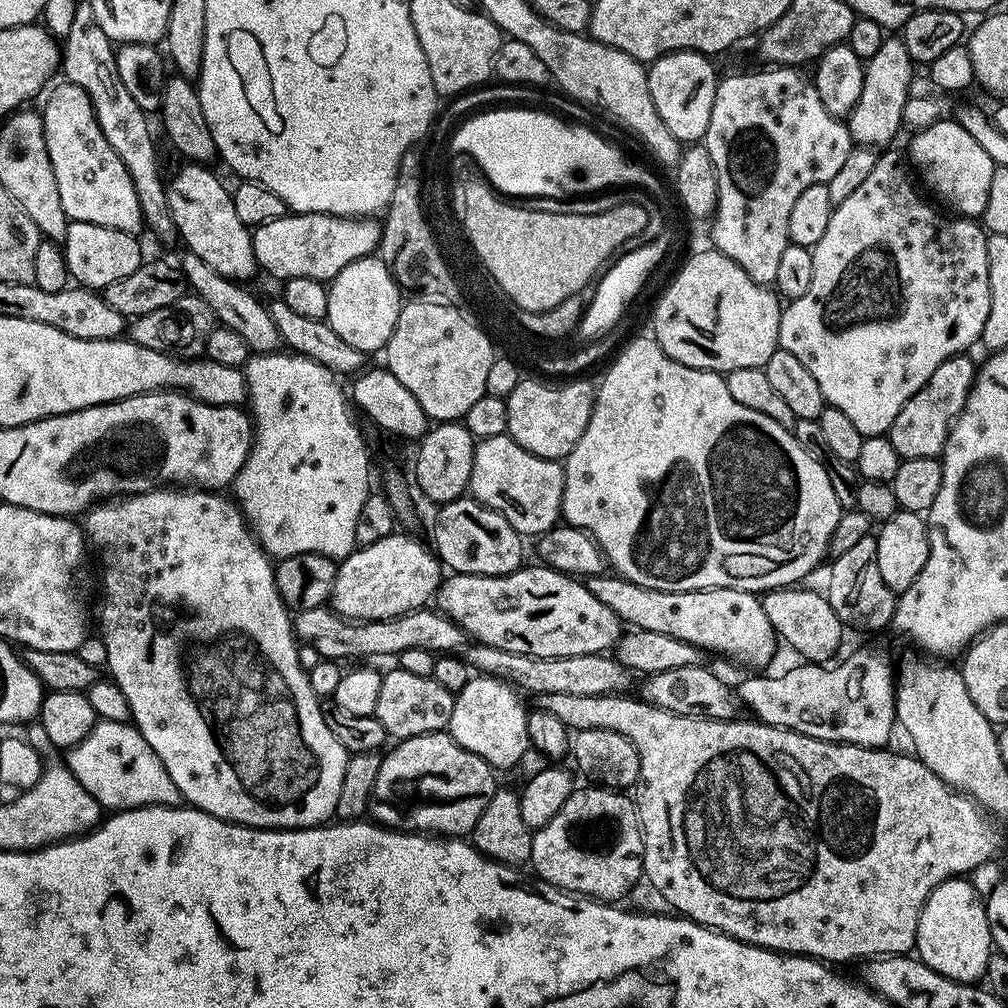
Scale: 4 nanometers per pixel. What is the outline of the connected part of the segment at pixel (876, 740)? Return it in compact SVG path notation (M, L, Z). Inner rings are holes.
M852 652L848 657L845 658L841 664L833 663L832 669L827 672L827 667L821 666L816 662L800 662L797 668L792 668L789 672L784 672L781 676L764 676L768 674L748 674L744 681L740 685L734 688L735 695L748 703L748 708L753 717L761 724L775 724L778 728L788 728L791 732L801 732L806 734L810 738L815 740L835 740L837 742L843 742L845 744L857 744L863 748L884 748L887 745L887 740L892 736L892 724L897 723L896 719L896 681L894 679L894 668L887 664L880 656L875 656L872 652Z

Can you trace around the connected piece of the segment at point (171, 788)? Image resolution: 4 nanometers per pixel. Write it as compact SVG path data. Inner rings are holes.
M97 719L92 733L67 756L66 767L105 809L123 810L146 804L176 806L181 803L178 786L174 786L170 774L166 774L166 766L162 766L158 754L152 752L146 738L142 738L134 726Z

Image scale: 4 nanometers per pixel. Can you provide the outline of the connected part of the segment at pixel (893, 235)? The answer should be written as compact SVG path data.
M881 151L874 162L874 170L870 170L866 180L854 190L854 194L833 207L830 226L826 226L822 242L818 242L812 249L814 278L810 282L810 290L806 290L802 298L791 301L780 313L779 347L794 354L794 358L798 358L798 362L802 362L806 370L810 370L814 382L818 382L818 390L822 390L825 401L831 407L842 410L842 414L847 414L850 422L854 422L855 428L863 436L887 434L890 426L894 426L894 418L898 418L898 410L902 410L902 406L910 402L910 398L918 394L922 386L926 386L930 374L934 374L934 370L938 370L938 366L942 366L942 362L952 356L967 353L968 347L980 340L982 330L986 326L986 314L990 314L990 274L986 266L986 242L989 233L975 219L959 214L943 216L938 209L931 208L920 197L919 190L912 185L913 173L905 153L890 151Z

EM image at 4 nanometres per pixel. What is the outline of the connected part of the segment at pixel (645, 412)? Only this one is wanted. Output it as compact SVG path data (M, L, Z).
M651 335L640 336L624 346L615 353L616 361L609 366L600 388L598 384L595 389L590 422L582 438L578 438L574 450L563 461L564 493L560 507L563 519L596 541L615 575L650 590L697 592L707 588L733 588L763 594L773 588L787 588L807 581L804 579L823 562L824 555L829 555L832 535L842 515L824 467L802 450L802 442L798 442L793 429L778 426L774 418L766 418L766 414L758 414L758 410L749 410L734 402L721 373L682 366L682 362L667 356Z

